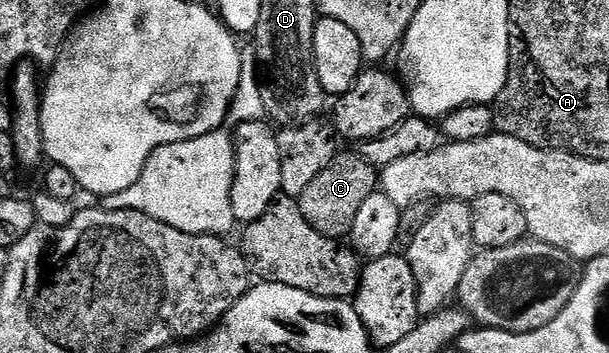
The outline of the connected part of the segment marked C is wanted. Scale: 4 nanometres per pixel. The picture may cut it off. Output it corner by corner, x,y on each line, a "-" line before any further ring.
339,154
329,166
325,166
325,170
321,170
321,174
317,174
317,178
313,178
313,182
309,182
309,186
305,186
305,190
297,199
301,214
305,214
305,222
309,222
309,226
313,226
313,230
332,238
343,238
350,233
353,220
358,210
364,205
365,200
376,195
376,192
377,170
375,167
361,159
358,154
351,154
351,156

